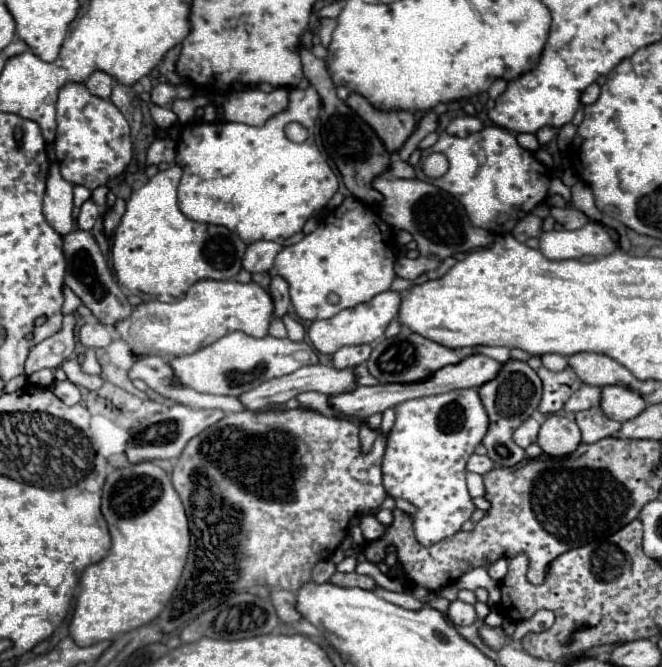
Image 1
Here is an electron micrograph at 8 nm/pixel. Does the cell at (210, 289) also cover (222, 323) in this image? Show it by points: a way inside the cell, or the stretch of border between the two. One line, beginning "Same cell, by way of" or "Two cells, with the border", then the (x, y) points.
Same cell, by way of (214, 306)

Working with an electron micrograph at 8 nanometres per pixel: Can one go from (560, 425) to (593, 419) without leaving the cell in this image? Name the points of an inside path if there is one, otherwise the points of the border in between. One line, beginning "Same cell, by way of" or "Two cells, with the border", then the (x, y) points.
Two cells, with the border (575, 420), (575, 422), (577, 422), (577, 426), (579, 426), (579, 430), (581, 430), (582, 443)

